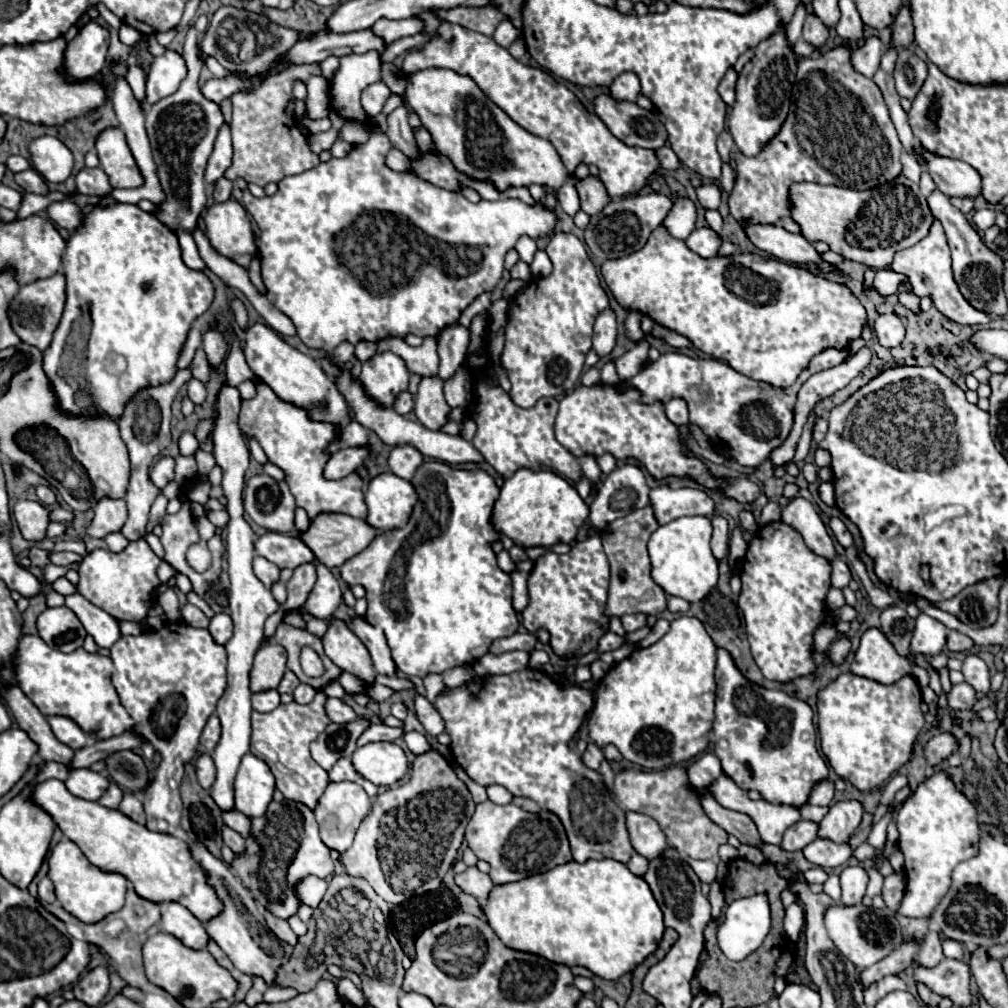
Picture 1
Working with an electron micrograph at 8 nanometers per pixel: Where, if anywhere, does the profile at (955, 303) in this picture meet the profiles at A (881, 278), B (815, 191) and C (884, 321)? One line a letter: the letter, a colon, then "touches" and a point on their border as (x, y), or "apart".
A: touches (899, 272)
B: touches (912, 245)
C: apart

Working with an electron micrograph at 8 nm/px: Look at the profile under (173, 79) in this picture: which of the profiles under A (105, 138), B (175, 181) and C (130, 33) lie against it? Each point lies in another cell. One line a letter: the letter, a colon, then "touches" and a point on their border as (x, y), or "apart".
A: apart
B: touches (178, 86)
C: apart

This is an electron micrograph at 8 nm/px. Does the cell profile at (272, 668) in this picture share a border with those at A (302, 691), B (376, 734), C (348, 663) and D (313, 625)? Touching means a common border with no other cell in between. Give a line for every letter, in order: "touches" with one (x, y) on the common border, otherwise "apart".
A: apart
B: apart
C: apart
D: apart

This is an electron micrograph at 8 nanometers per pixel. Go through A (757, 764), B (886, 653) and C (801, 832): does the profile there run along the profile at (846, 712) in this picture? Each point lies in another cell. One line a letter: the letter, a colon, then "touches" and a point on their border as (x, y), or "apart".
A: touches (818, 743)
B: touches (876, 680)
C: apart

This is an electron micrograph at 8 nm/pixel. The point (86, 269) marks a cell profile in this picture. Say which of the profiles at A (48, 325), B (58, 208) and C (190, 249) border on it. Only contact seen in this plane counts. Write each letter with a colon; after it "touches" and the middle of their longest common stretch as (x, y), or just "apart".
A: touches (63, 309)
B: touches (80, 223)
C: touches (182, 258)

